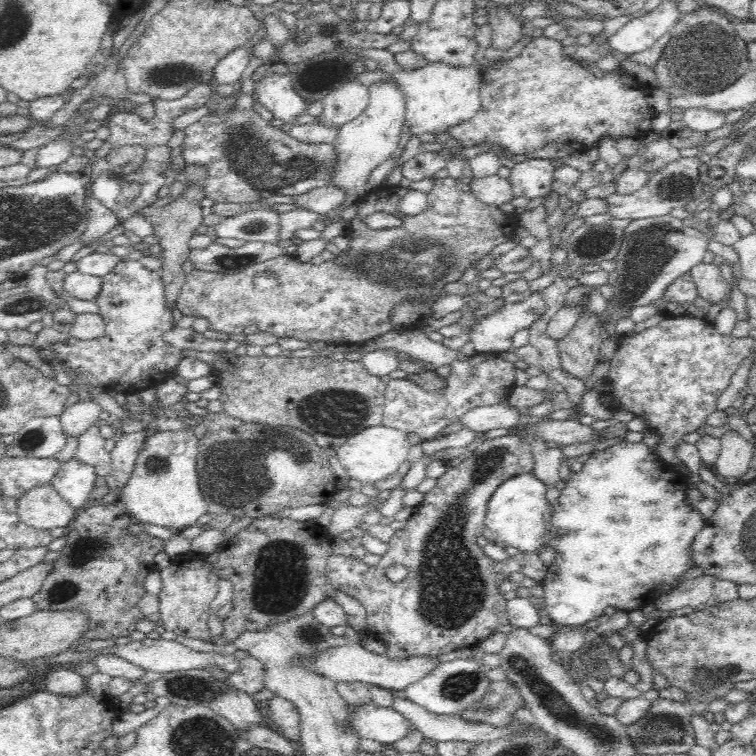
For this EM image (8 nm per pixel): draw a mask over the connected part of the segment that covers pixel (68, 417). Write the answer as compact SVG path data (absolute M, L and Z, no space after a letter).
M74 397L59 417L65 438L80 438L82 434L86 434L99 419L101 412L98 403L82 400L79 402Z

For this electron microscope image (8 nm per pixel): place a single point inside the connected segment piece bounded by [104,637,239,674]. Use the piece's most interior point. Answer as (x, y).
(161, 655)

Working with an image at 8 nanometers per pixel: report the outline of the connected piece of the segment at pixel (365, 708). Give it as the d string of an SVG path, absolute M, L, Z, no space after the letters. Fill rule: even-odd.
M370 702L348 704L348 723L358 738L368 738L382 744L394 744L406 736L412 724L392 707Z

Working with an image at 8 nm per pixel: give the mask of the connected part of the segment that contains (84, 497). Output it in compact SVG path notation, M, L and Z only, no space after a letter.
M74 458L61 464L50 484L71 507L80 509L88 504L96 479L92 466Z

